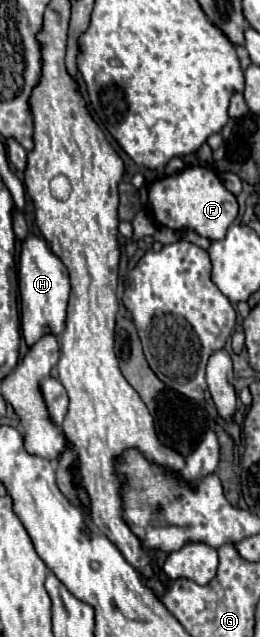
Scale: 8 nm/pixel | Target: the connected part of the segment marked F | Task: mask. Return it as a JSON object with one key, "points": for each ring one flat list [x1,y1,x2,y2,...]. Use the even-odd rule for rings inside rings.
{"points":[[185,168,173,176,165,176,149,188,149,206,155,222,171,228,171,230,195,230,199,236,207,240,221,240,227,234,227,228,237,216,237,200,235,196,221,184,219,176,209,168]]}

